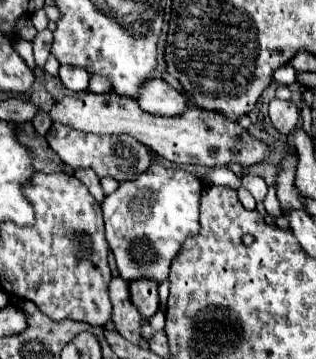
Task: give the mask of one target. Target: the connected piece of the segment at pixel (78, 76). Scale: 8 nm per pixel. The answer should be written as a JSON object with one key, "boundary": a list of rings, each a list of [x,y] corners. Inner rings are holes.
{"boundary":[[[61,65],[59,67],[59,77],[63,81],[63,85],[75,93],[87,91],[87,83],[89,83],[89,75],[87,71],[83,71],[81,67],[73,67],[73,65]]]}

